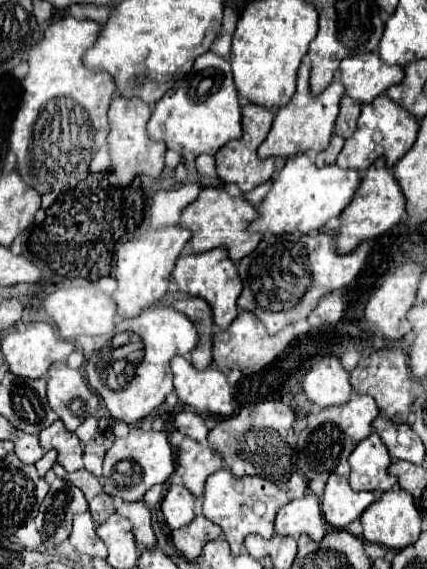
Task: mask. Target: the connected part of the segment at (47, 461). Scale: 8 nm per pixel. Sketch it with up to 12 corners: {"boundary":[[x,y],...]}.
{"boundary":[[55,450],[45,452],[41,460],[35,462],[39,476],[45,476],[47,470],[57,460]]}

